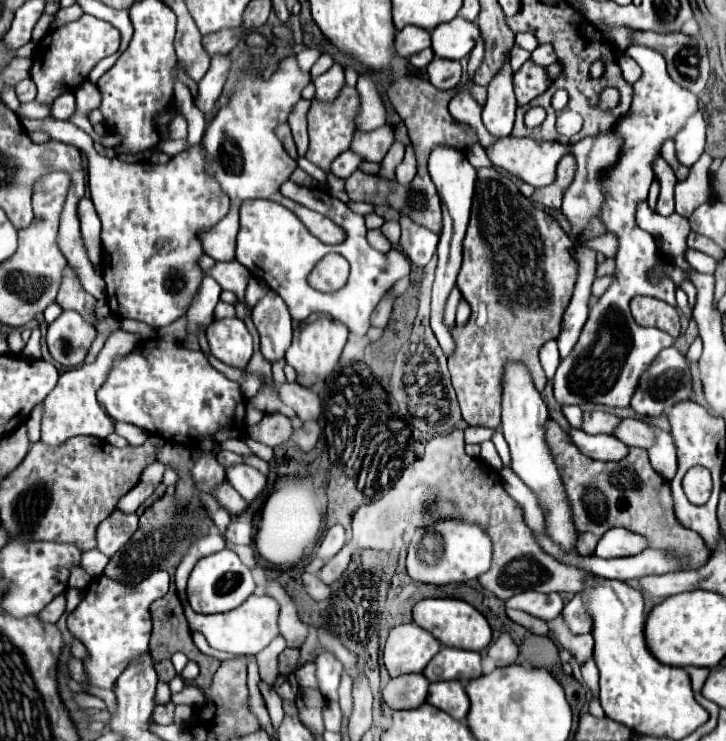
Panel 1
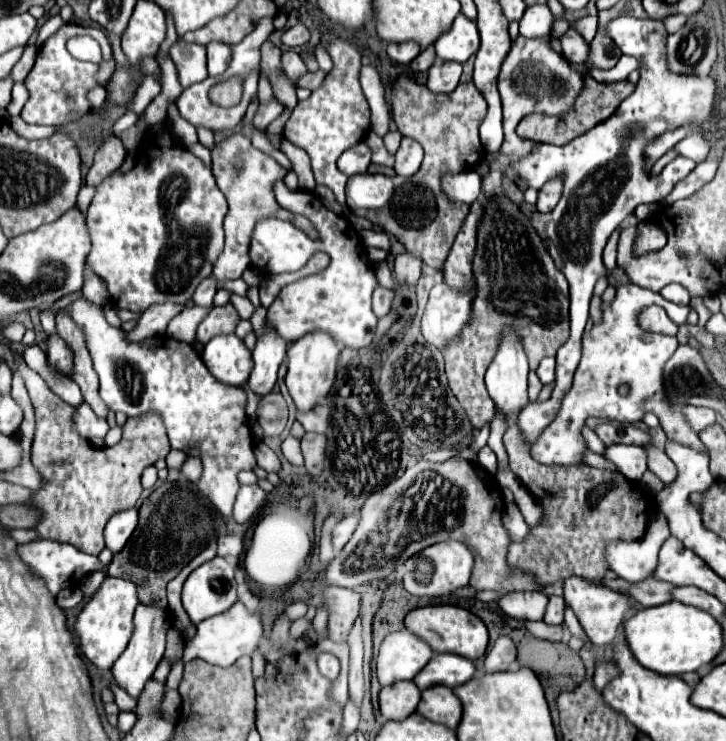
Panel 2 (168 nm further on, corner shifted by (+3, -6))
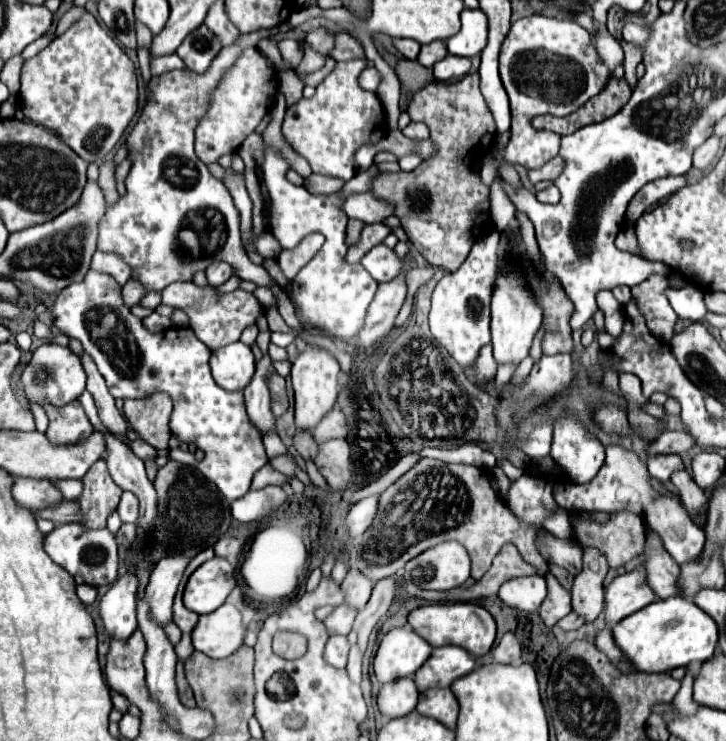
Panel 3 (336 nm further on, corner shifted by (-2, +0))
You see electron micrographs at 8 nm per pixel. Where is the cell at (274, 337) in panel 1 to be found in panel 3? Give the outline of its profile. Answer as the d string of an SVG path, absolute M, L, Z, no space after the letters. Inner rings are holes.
M268 355L262 357L262 361L256 363L256 373L250 381L250 385L244 389L244 399L246 399L246 411L250 423L262 433L274 431L274 413L270 409L270 391L268 391L268 375L274 373L272 359Z

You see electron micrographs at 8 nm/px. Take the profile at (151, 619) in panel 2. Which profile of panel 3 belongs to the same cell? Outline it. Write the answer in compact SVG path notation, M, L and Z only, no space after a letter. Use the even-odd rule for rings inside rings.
M172 553L158 561L152 569L150 583L146 587L146 599L152 609L152 619L160 625L172 621L172 601L188 563L190 559L186 559L182 553Z

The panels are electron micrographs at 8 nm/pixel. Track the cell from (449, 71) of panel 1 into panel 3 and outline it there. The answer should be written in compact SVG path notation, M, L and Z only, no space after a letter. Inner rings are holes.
M446 55L446 59L438 61L434 65L434 77L438 81L450 81L450 79L462 79L470 71L470 59L468 57L456 57Z

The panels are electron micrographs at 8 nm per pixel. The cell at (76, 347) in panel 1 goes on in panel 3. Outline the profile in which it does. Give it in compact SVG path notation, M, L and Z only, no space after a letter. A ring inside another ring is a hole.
M44 343L34 351L30 363L26 365L22 373L22 385L30 401L38 405L50 403L54 407L64 407L66 403L78 399L86 389L86 373L82 369L82 361L68 347L60 347L56 343ZM42 373L44 373L44 381L42 381Z

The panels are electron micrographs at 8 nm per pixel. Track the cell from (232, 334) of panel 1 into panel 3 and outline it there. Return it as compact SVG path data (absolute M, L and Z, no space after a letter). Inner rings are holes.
M242 341L230 343L212 351L210 357L212 377L226 391L242 391L254 375L256 361L252 349Z

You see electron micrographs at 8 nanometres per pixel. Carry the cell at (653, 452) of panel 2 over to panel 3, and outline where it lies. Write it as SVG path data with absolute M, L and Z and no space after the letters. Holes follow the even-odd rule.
M678 471L672 475L672 485L678 489L678 495L686 507L686 511L696 519L706 509L706 495L704 491L694 483L694 479L686 471Z

